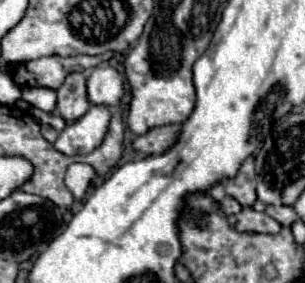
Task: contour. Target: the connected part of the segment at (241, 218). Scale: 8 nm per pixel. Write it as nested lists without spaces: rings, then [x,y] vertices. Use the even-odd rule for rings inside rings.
[[[242,208],[242,212],[228,216],[228,224],[236,232],[250,232],[250,234],[278,234],[282,228],[266,212],[256,212],[254,208]]]

